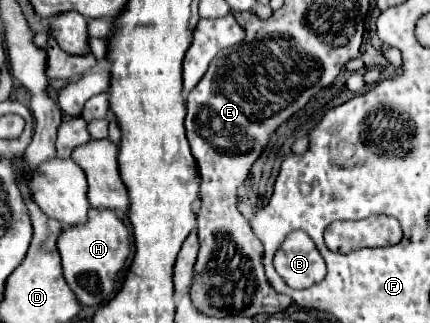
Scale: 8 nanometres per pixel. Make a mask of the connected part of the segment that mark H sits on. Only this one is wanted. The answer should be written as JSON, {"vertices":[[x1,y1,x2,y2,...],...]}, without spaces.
{"vertices":[[91,208,85,224,65,226,57,238,57,250,61,254,63,276,69,288,75,292,79,304,99,306,109,302,115,294,117,278,129,256,129,232,113,210]]}

